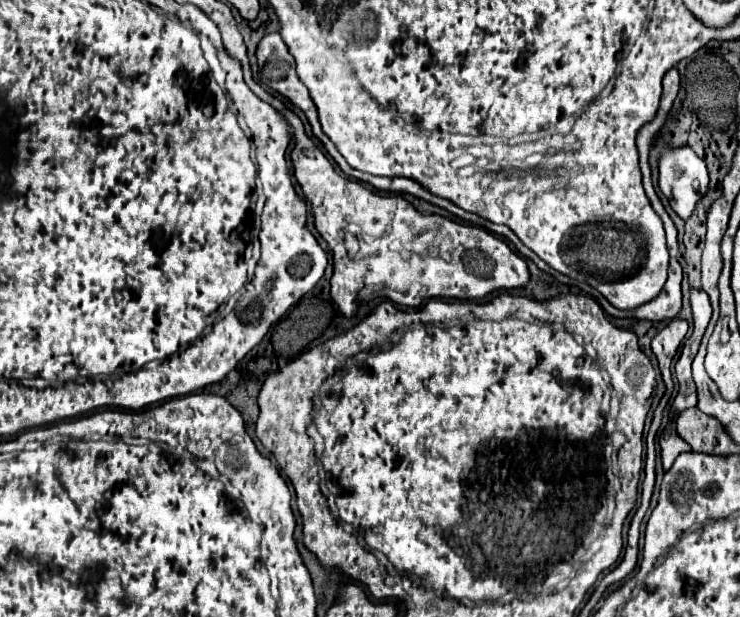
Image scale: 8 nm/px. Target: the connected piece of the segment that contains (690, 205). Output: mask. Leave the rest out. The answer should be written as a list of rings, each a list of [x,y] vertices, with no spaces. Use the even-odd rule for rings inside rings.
[[[689,147],[667,151],[659,159],[659,189],[669,199],[671,209],[687,221],[697,203],[707,195],[709,177],[701,157]]]

